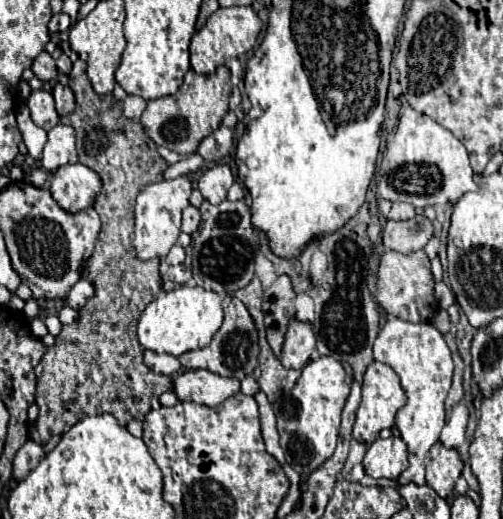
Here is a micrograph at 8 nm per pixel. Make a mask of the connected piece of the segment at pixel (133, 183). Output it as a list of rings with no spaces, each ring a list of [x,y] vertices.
[[[76,60],[72,66],[70,88],[76,94],[76,110],[60,122],[70,124],[76,130],[80,162],[90,166],[102,178],[102,190],[94,202],[94,210],[102,220],[102,230],[96,250],[84,268],[84,278],[90,278],[96,294],[80,310],[80,320],[62,328],[56,344],[46,350],[42,362],[36,366],[36,404],[40,416],[30,430],[30,438],[40,444],[48,442],[52,430],[64,434],[82,420],[82,414],[92,416],[98,414],[98,410],[100,414],[112,414],[122,426],[130,422],[130,412],[132,418],[142,420],[146,412],[152,410],[152,402],[158,400],[156,394],[160,396],[174,390],[168,376],[154,374],[142,362],[144,350],[136,336],[136,324],[146,304],[150,304],[162,290],[162,280],[158,274],[158,260],[138,262],[132,246],[134,198],[144,186],[160,182],[168,164],[160,158],[156,144],[150,142],[142,126],[122,114],[122,102],[112,94],[94,94],[82,60]]]

